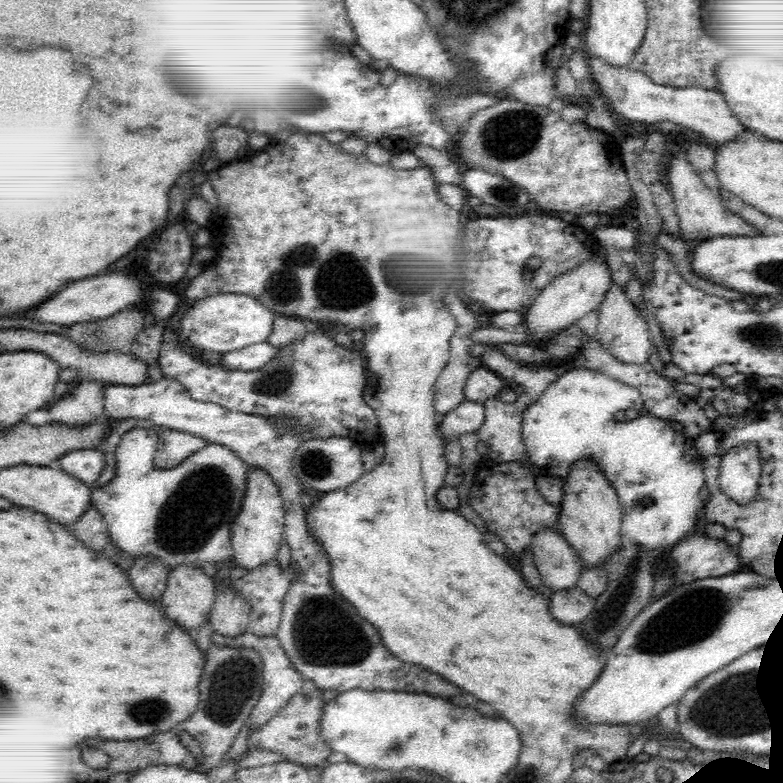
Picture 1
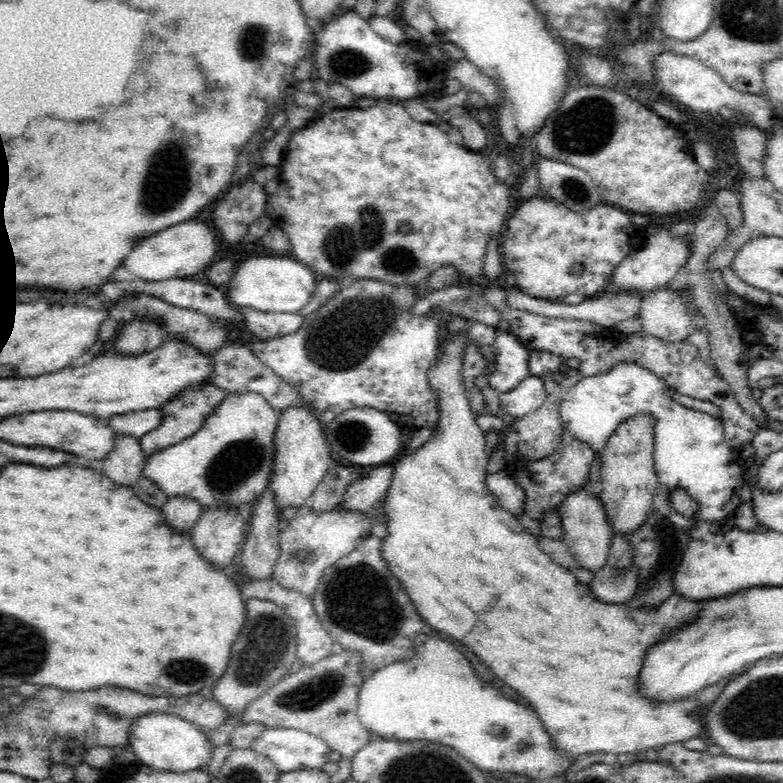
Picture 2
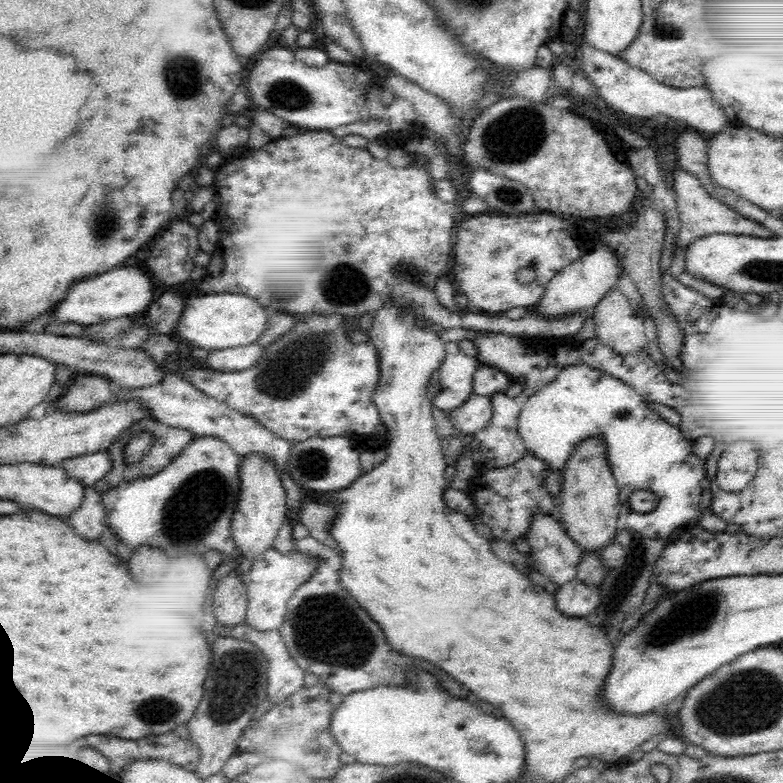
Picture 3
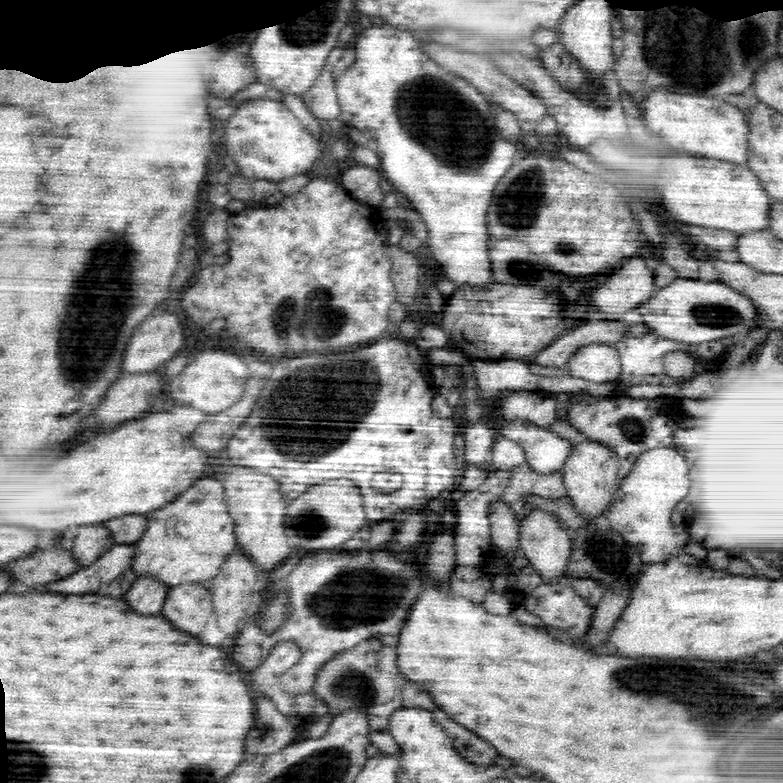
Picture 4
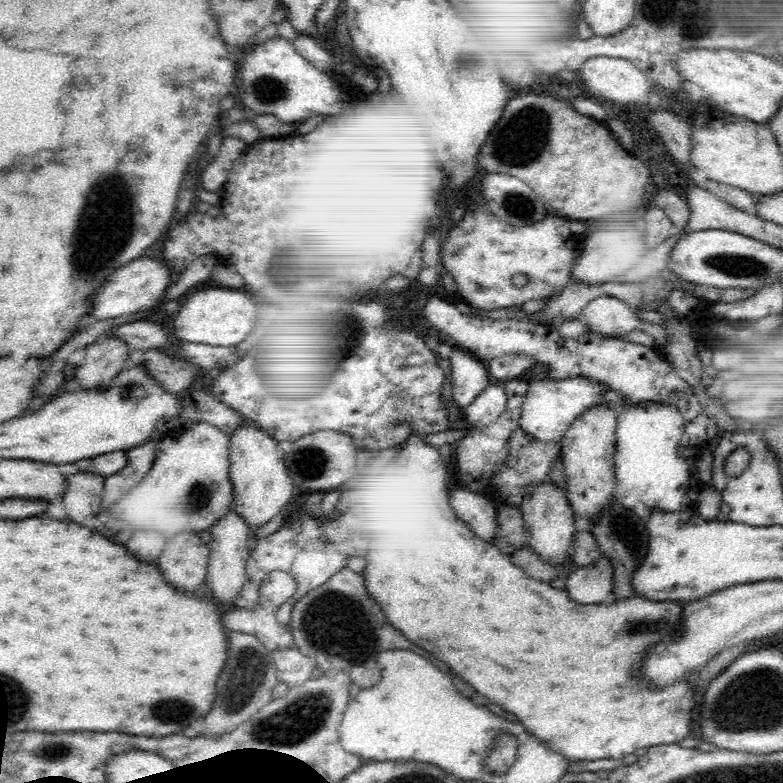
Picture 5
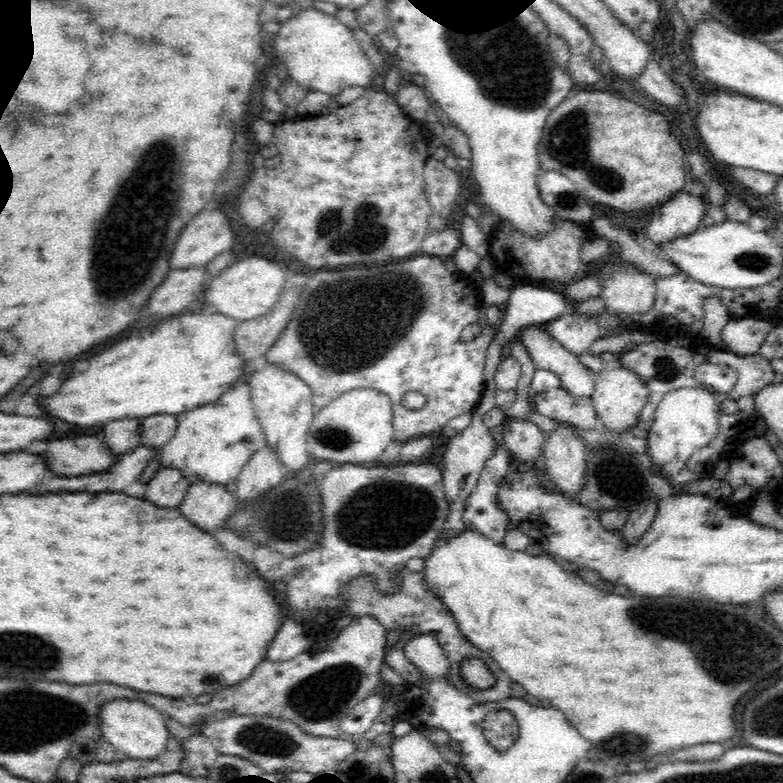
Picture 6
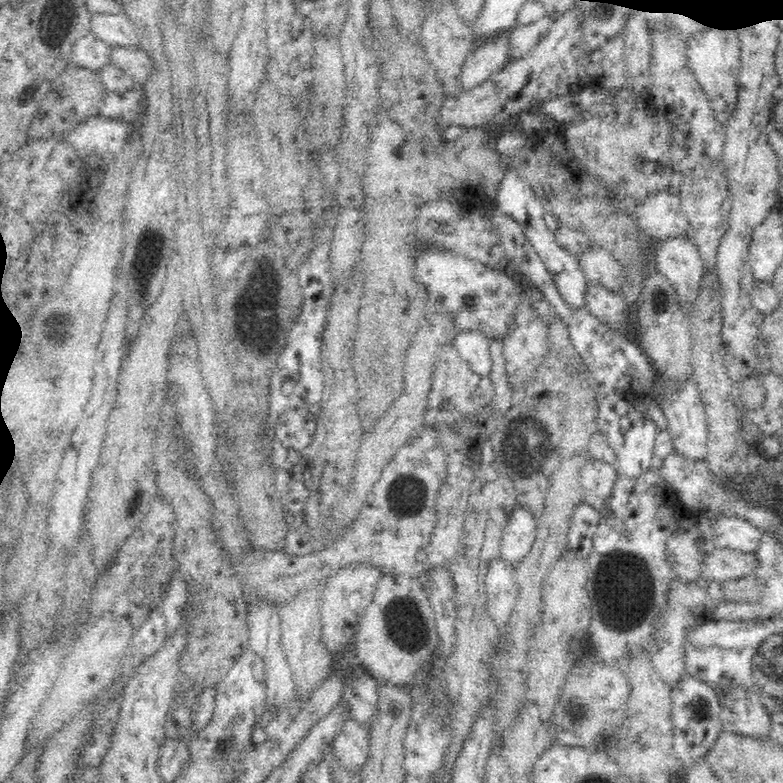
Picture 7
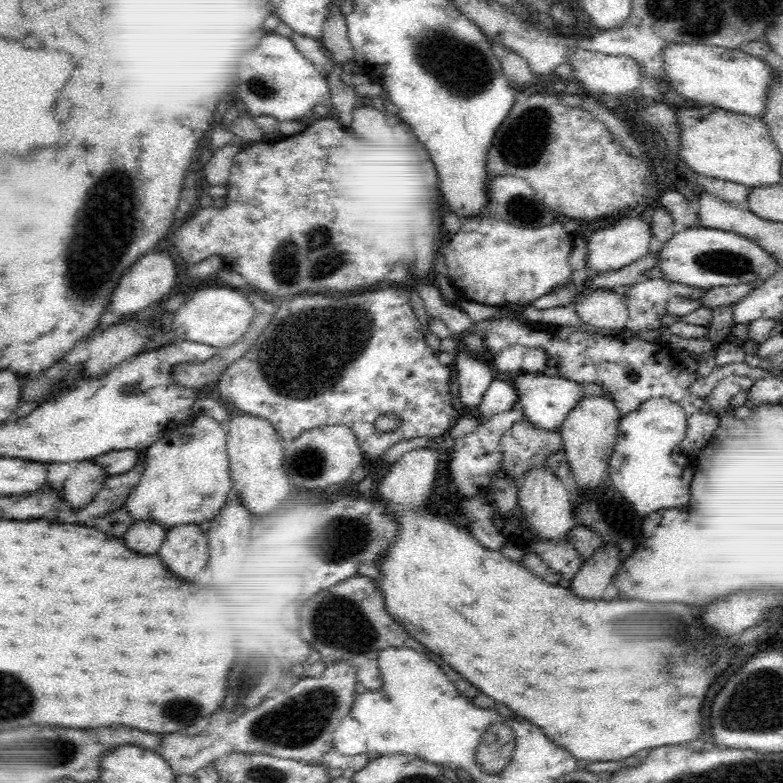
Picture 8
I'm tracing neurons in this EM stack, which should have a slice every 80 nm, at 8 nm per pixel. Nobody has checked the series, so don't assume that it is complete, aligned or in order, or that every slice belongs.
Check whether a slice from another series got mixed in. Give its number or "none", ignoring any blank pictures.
7

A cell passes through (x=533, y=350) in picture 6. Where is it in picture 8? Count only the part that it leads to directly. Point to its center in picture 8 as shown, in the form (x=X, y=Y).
(x=546, y=401)

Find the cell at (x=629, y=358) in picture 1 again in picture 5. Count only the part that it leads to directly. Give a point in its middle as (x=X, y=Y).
(x=608, y=316)

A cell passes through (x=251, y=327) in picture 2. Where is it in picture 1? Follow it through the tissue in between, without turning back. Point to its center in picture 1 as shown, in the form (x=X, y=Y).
(x=251, y=359)

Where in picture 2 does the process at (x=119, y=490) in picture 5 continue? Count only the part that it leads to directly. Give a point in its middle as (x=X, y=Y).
(x=185, y=414)

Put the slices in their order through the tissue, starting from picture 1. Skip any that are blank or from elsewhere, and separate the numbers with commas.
1, 3, 2, 5, 8, 4, 6

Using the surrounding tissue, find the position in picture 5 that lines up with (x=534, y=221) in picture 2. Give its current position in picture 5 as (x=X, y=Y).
(x=475, y=235)

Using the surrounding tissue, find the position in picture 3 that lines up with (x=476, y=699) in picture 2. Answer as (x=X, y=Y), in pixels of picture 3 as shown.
(x=456, y=716)

